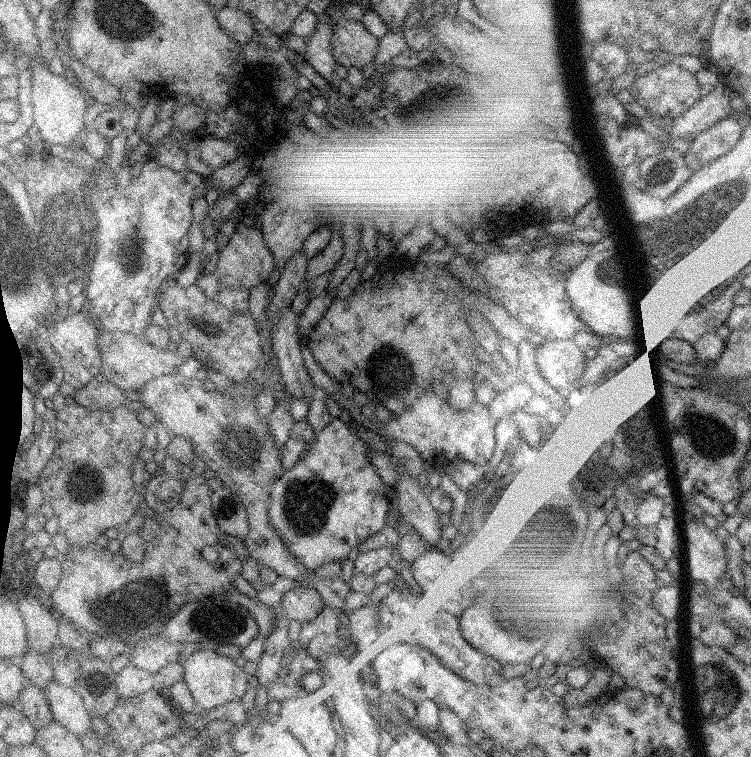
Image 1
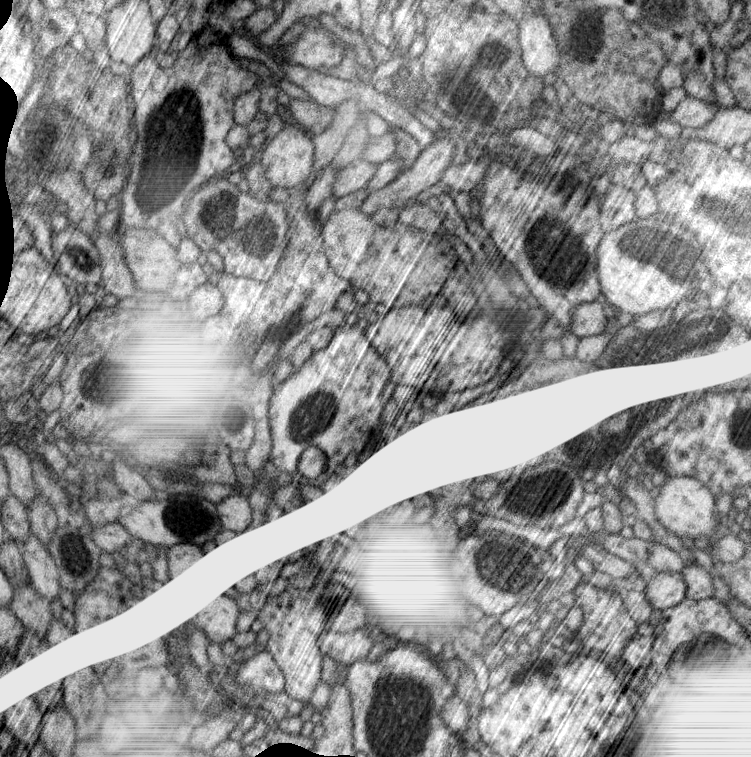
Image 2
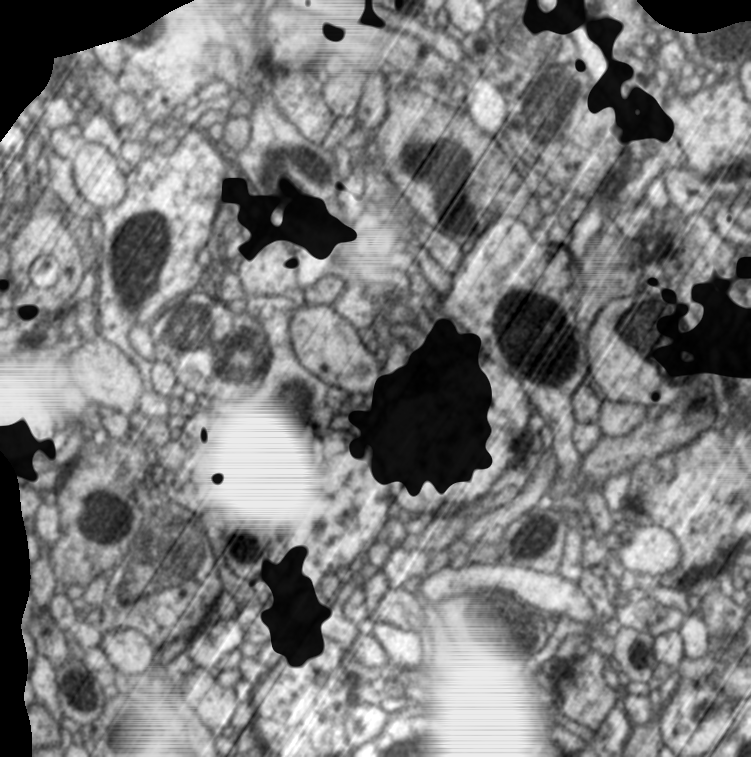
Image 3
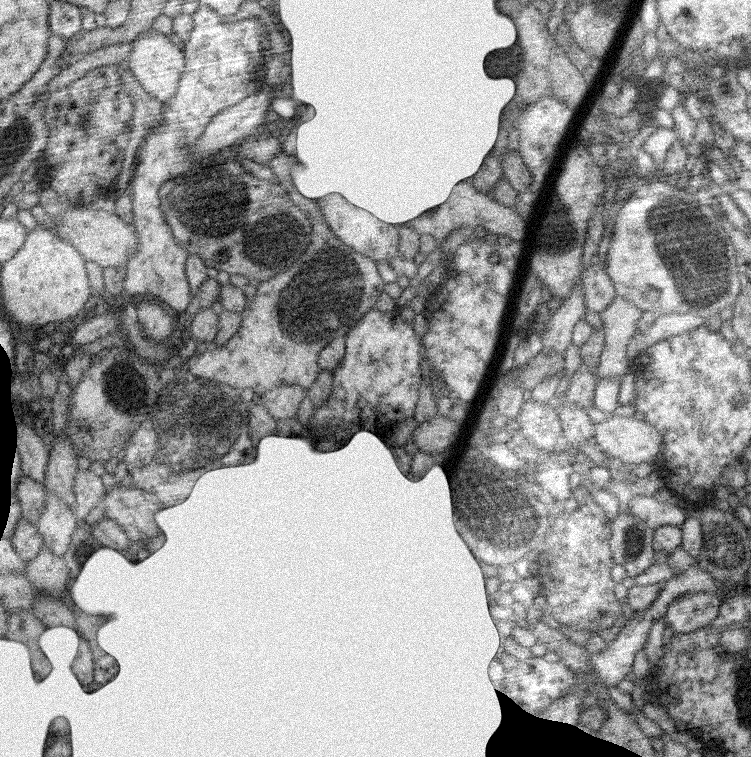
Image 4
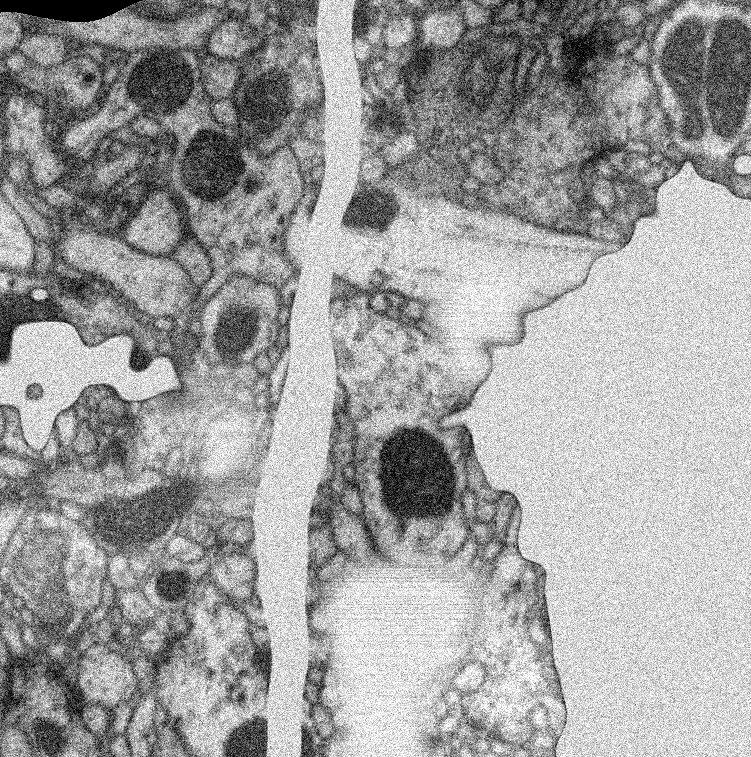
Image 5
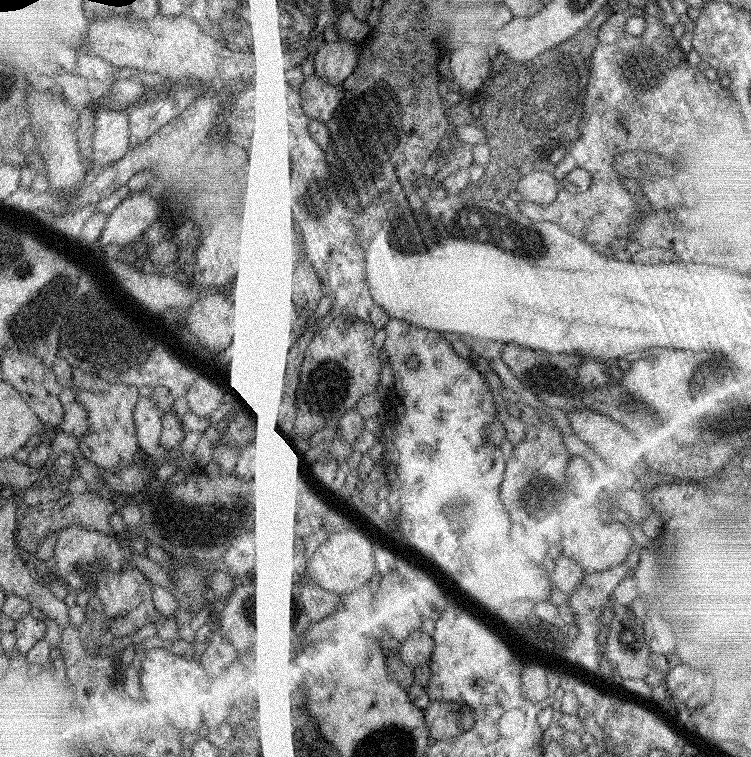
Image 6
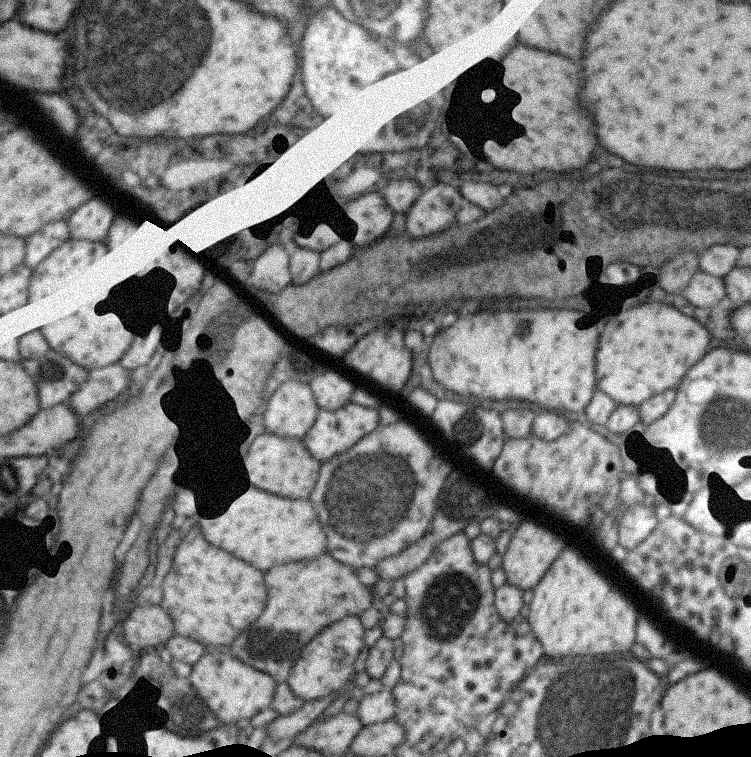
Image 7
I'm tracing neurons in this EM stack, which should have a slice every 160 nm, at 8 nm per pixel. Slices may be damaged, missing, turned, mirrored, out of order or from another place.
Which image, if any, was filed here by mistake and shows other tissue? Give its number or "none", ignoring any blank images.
7

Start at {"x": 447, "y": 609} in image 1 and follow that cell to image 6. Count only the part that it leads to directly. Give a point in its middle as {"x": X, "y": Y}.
{"x": 345, "y": 563}

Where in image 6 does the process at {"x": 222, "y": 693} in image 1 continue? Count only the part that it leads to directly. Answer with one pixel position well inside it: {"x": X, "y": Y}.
{"x": 167, "y": 679}

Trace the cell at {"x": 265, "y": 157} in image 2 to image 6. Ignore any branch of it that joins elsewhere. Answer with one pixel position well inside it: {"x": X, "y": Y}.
{"x": 223, "y": 254}

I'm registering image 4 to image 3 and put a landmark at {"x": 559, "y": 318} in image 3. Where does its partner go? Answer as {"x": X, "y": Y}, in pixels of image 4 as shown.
{"x": 565, "y": 206}

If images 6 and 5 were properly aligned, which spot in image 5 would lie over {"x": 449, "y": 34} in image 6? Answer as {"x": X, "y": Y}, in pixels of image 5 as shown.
{"x": 381, "y": 6}

